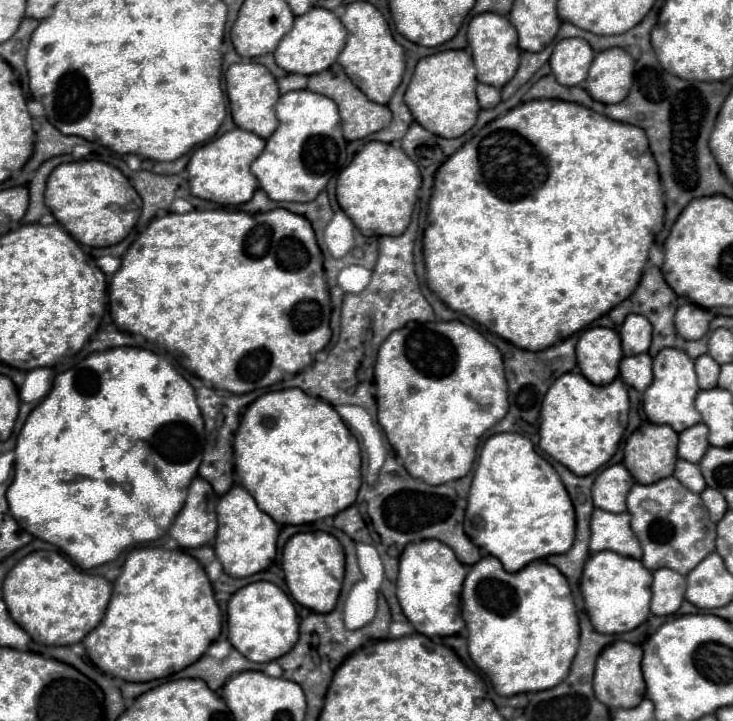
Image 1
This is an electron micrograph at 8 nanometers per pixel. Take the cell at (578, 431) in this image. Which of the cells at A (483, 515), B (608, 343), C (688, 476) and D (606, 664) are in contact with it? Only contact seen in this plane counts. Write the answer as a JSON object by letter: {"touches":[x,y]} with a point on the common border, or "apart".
{"A":{"touches":[539,451]},"B":{"touches":[592,382]},"C":"apart","D":"apart"}

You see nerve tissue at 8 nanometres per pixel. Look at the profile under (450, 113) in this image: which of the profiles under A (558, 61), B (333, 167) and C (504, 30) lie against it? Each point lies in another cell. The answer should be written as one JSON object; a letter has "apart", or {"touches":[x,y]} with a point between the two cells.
{"A":"apart","B":"apart","C":{"touches":[473,63]}}

